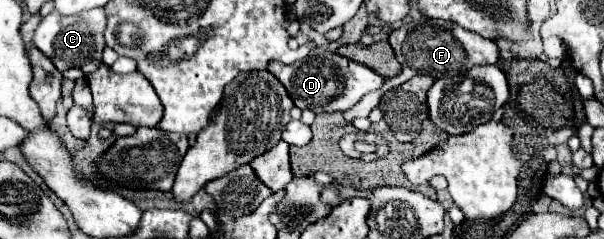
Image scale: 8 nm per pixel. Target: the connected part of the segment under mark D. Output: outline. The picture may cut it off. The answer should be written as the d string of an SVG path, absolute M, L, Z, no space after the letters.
M325 52L325 56L321 56L321 58L301 60L301 62L289 64L289 66L285 66L281 62L269 62L267 70L273 72L279 78L279 82L287 88L287 92L297 108L313 110L315 114L349 110L365 94L377 92L385 84L385 78L381 74L377 74L375 70L371 70L359 62L353 62L345 56L339 56L335 52Z

